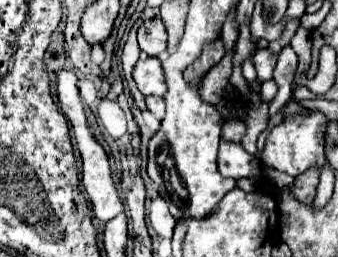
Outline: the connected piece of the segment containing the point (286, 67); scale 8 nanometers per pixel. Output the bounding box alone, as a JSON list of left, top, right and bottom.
[268,45,298,117]

